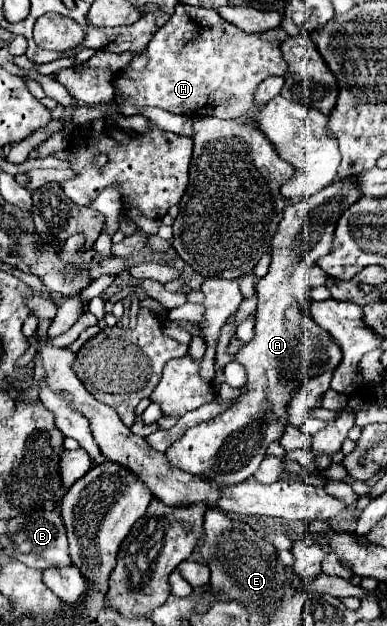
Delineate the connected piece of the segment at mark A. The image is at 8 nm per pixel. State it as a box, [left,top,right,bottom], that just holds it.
[165,179,361,485]

